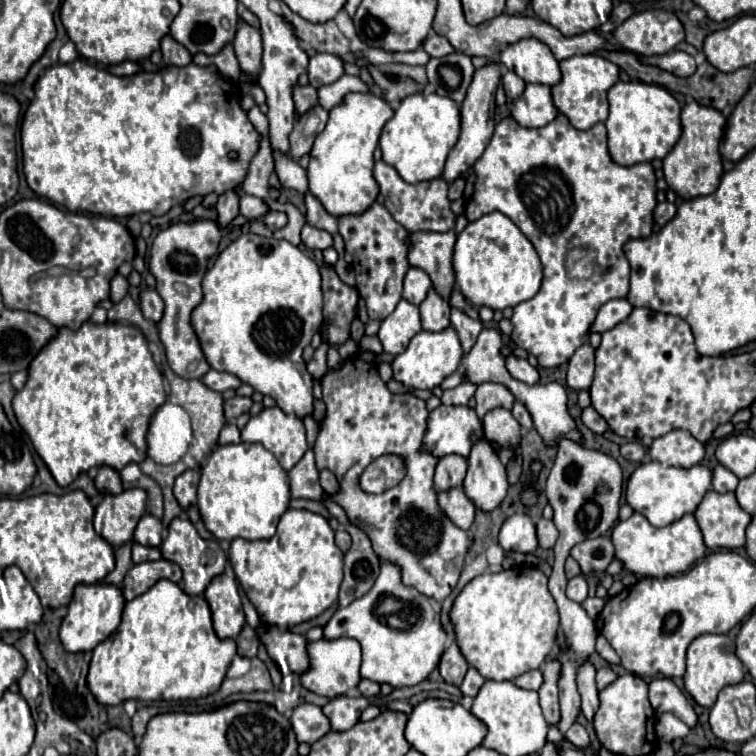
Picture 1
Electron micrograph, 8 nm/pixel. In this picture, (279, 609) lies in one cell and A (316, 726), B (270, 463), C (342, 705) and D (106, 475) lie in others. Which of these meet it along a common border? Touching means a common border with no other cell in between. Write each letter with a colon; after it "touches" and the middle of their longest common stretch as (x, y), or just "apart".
A: apart
B: touches (261, 539)
C: apart
D: apart

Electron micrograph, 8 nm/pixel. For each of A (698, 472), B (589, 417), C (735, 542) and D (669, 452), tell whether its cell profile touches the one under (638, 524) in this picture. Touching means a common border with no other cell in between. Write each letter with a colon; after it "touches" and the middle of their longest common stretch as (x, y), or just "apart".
A: touches (664, 525)
B: apart
C: touches (700, 530)
D: apart

